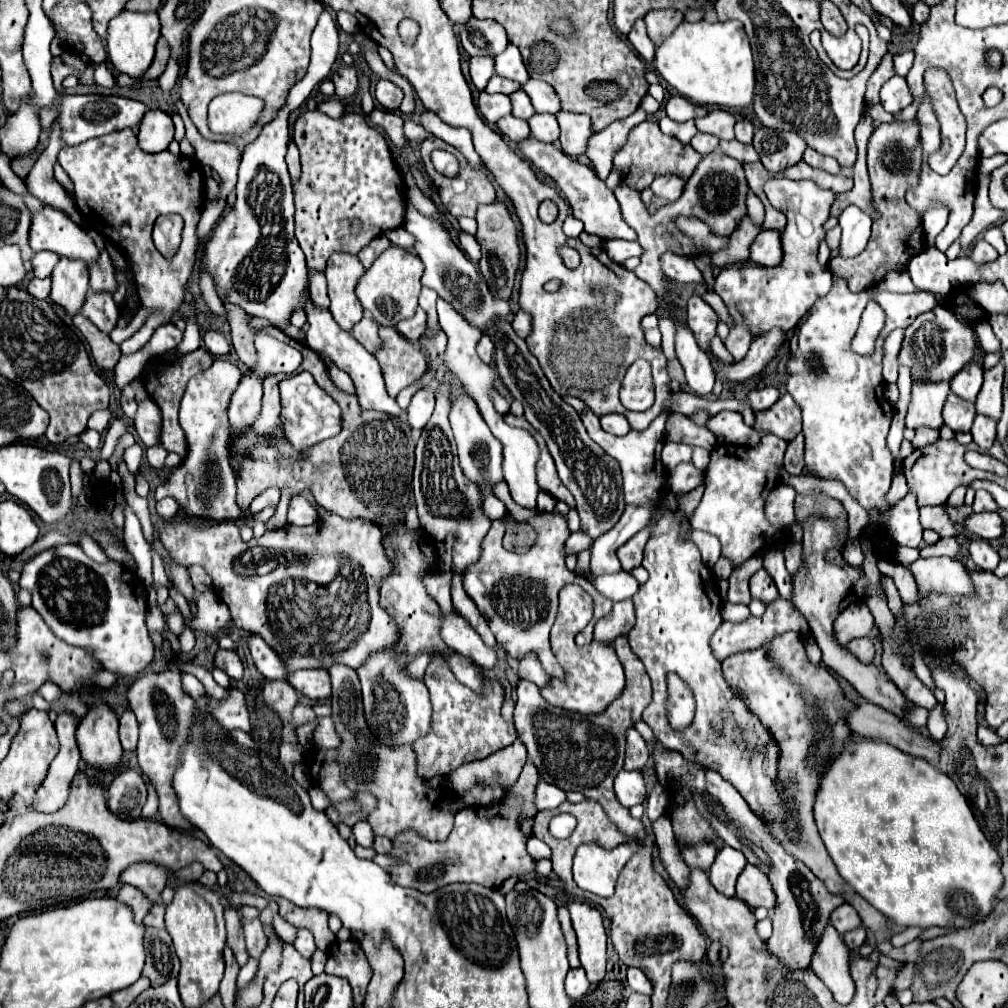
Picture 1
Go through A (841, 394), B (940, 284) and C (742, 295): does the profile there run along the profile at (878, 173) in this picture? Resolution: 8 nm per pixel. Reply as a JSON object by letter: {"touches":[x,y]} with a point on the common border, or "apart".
{"A":{"touches":[846,283]},"B":{"touches":[912,257]},"C":{"touches":[830,271]}}

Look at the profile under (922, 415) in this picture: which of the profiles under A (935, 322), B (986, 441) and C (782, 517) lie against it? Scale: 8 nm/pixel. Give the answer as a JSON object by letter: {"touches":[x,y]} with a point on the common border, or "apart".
{"A":{"touches":[931,382]},"B":"apart","C":"apart"}

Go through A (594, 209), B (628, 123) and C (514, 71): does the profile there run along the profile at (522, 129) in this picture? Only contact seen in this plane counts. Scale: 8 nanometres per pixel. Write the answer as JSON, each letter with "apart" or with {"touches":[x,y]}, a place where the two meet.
{"A":{"touches":[523,140]},"B":"apart","C":"apart"}

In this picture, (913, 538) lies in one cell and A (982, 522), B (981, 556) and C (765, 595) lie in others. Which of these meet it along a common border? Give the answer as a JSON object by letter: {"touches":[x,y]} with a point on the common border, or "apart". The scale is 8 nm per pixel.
{"A":"apart","B":"apart","C":"apart"}

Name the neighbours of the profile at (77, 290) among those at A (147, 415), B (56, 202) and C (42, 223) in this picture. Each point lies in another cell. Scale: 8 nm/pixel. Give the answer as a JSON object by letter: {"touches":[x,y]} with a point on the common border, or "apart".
{"A":"apart","B":"apart","C":{"touches":[76,259]}}

